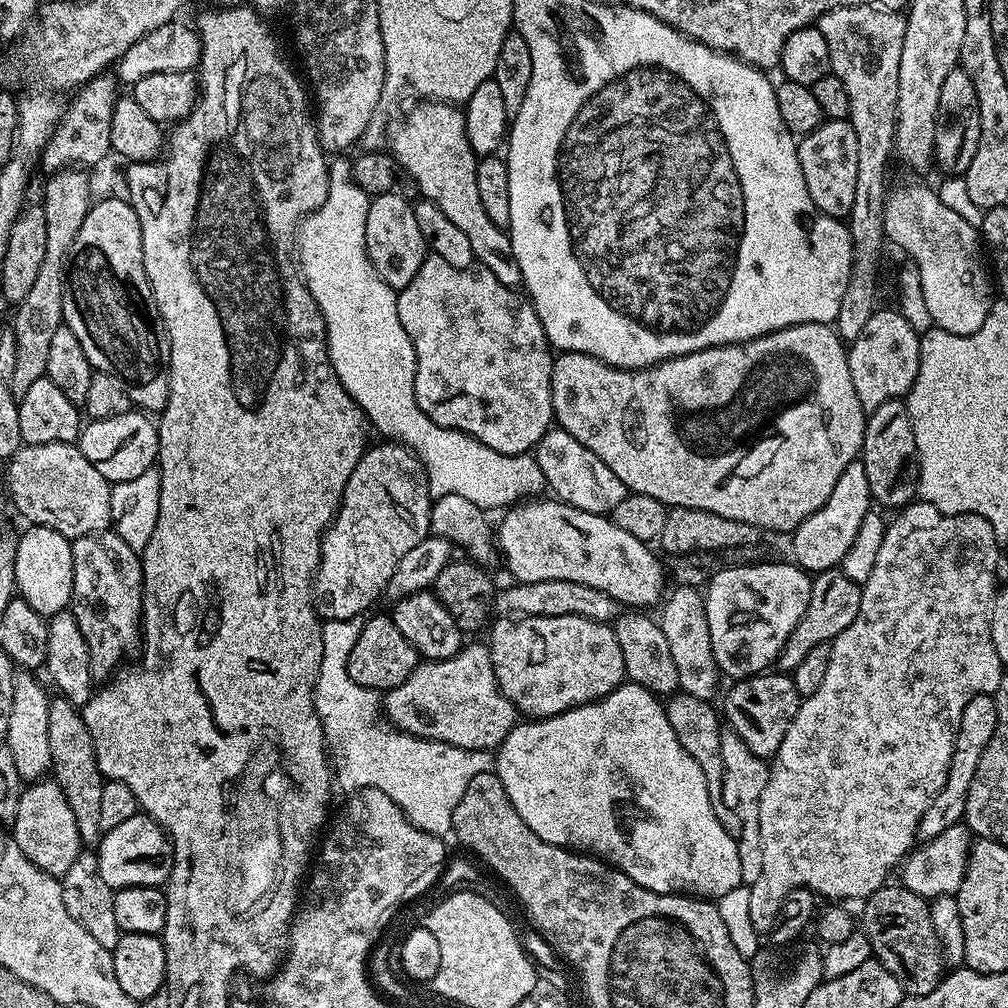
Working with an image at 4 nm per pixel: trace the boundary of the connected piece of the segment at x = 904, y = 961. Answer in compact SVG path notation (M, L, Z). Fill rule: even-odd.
M903 886L879 888L873 896L869 896L862 904L862 908L864 908L862 931L870 942L873 957L879 960L882 966L886 966L886 970L896 973L898 982L908 996L930 994L930 990L937 988L946 975L944 951L940 949L938 934L934 934L934 922L930 922L928 905L929 901L925 897L914 894Z

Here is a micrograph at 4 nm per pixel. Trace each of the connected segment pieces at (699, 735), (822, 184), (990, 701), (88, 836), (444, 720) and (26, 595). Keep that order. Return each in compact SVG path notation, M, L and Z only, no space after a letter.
M680 690L667 701L666 711L670 718L670 726L674 726L674 734L678 738L678 742L682 742L686 754L690 754L690 758L694 758L694 762L698 762L698 766L706 778L710 802L718 822L722 822L726 834L738 838L742 834L742 821L739 820L738 814L734 814L734 810L730 810L730 806L726 806L726 802L722 798L722 778L724 777L722 742L720 741L722 720L717 709L715 712L711 707L713 705L709 701L694 698L689 693Z
M825 119L803 137L796 145L798 162L802 166L802 178L806 178L806 190L810 190L810 198L818 210L837 218L846 218L854 206L854 185L858 182L858 138L854 134L854 126L848 120Z
M991 695L975 696L970 698L970 702L966 702L966 710L962 710L960 725L956 727L956 745L946 774L946 782L939 794L933 798L928 812L922 814L920 819L918 836L921 841L933 840L935 836L942 834L942 830L950 830L950 826L961 823L962 816L957 810L963 809L970 782L974 782L974 770L978 770L978 758L982 758L982 750L986 750L997 722L996 701Z
M52 698L48 702L48 729L50 738L51 775L62 786L70 810L74 810L74 820L78 822L81 845L99 845L101 838L101 803L104 776L98 770L90 730L86 726L81 709L63 698Z
M465 643L458 654L445 660L424 660L417 663L416 669L398 686L387 689L382 696L382 712L387 723L411 736L421 736L427 740L441 740L466 750L499 749L503 740L512 733L518 723L518 713L514 705L502 694L496 681L492 656L487 643Z
M39 526L25 527L24 533L18 536L18 554L14 558L14 578L16 579L16 590L19 599L25 600L30 606L34 606L34 610L38 610L40 615L45 618L51 618L55 612L63 612L72 603L72 587L74 586L74 566L72 565L72 540L67 536L58 534L58 530L50 530Z

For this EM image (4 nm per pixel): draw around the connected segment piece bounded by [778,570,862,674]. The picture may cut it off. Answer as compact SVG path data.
M839 570L815 573L810 590L810 602L806 606L804 616L798 622L798 626L794 626L790 638L786 638L780 651L778 668L781 673L795 672L798 662L802 662L802 658L806 658L806 654L810 654L814 646L835 640L838 634L842 634L842 630L846 630L846 626L854 622L854 618L858 618L858 606L862 602L860 590L861 585L846 578L846 574Z

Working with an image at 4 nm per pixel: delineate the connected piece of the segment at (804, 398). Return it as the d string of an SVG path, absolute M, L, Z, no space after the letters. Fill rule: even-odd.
M795 324L794 326L783 328L777 332L768 332L765 336L759 336L753 340L746 340L743 344L723 344L717 348L698 350L694 354L686 354L673 360L664 360L661 364L656 364L653 368L638 368L635 370L615 368L606 362L602 362L598 358L594 358L590 354L560 352L552 361L552 415L555 423L559 427L563 428L565 432L568 432L578 442L582 442L582 446L586 446L586 450L598 454L598 458L602 458L602 462L606 462L606 466L610 466L610 470L614 470L614 478L618 478L618 482L626 485L629 493L638 496L658 498L658 502L662 502L665 506L706 510L710 514L722 514L722 518L734 518L734 522L746 522L750 526L761 530L767 530L769 528L772 532L785 532L785 534L795 532L799 524L806 518L810 518L810 514L814 514L814 510L822 507L826 502L826 498L830 498L831 492L834 491L834 485L838 483L838 478L842 478L842 470L846 470L846 466L850 466L850 462L861 455L864 447L864 421L866 419L865 410L858 402L858 394L854 394L854 382L850 382L848 349L845 341L841 340L840 333L836 331L835 327L827 324Z

